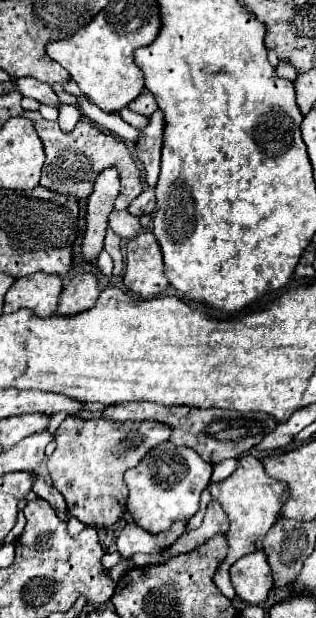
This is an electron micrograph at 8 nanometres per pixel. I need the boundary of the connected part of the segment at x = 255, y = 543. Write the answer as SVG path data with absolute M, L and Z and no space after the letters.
M245 455L245 457L239 459L239 467L227 479L211 485L211 495L219 503L223 503L223 509L227 511L227 515L231 519L231 527L227 531L229 553L227 553L227 559L223 561L221 569L215 573L213 581L223 593L229 595L229 599L233 599L235 597L235 589L233 589L231 579L229 579L229 567L237 559L241 559L243 555L253 553L253 551L263 547L263 539L265 539L267 531L277 521L285 501L289 499L289 489L287 489L285 483L269 477L265 473L265 467L259 463L259 459L255 459L253 455Z

